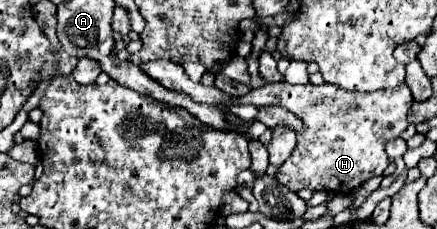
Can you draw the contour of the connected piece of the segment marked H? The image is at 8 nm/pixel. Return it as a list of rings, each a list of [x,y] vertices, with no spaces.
[[[154,60],[140,66],[152,80],[160,82],[168,90],[176,90],[194,98],[194,102],[226,110],[230,104],[254,104],[254,106],[282,106],[294,112],[304,120],[306,130],[297,132],[297,144],[292,156],[278,168],[276,180],[288,186],[292,192],[300,188],[328,190],[336,194],[350,194],[366,180],[380,176],[390,160],[384,152],[384,144],[392,138],[398,138],[406,126],[406,114],[414,102],[408,84],[400,84],[394,90],[376,90],[376,92],[352,92],[336,84],[306,84],[294,86],[288,82],[264,84],[262,88],[250,90],[246,96],[232,98],[216,86],[204,86],[202,82],[192,82],[182,66],[168,60]]]

